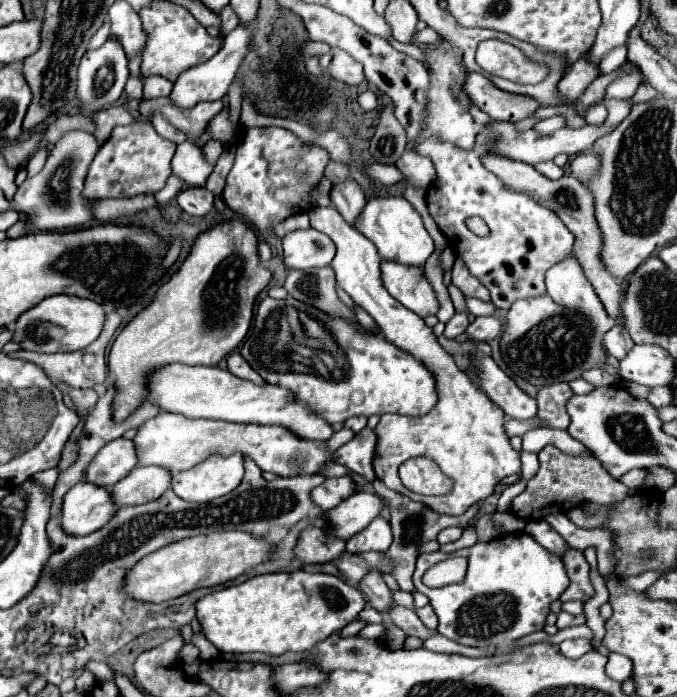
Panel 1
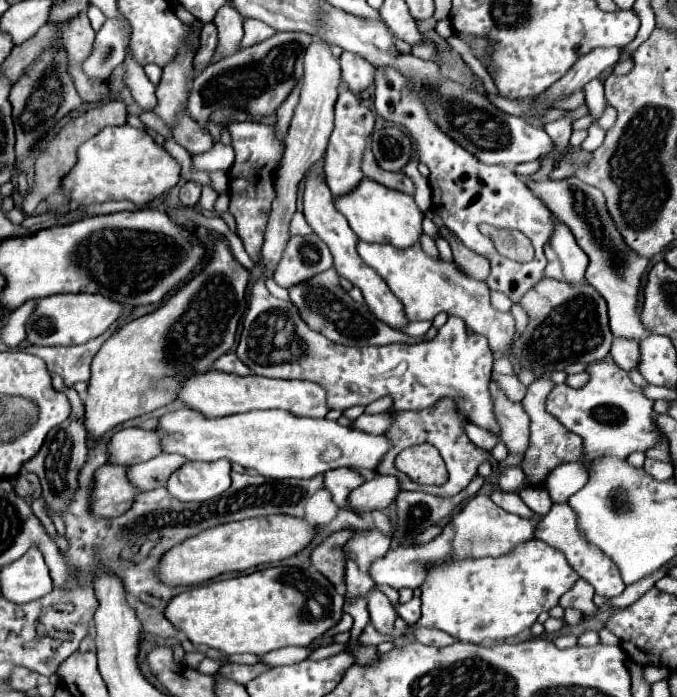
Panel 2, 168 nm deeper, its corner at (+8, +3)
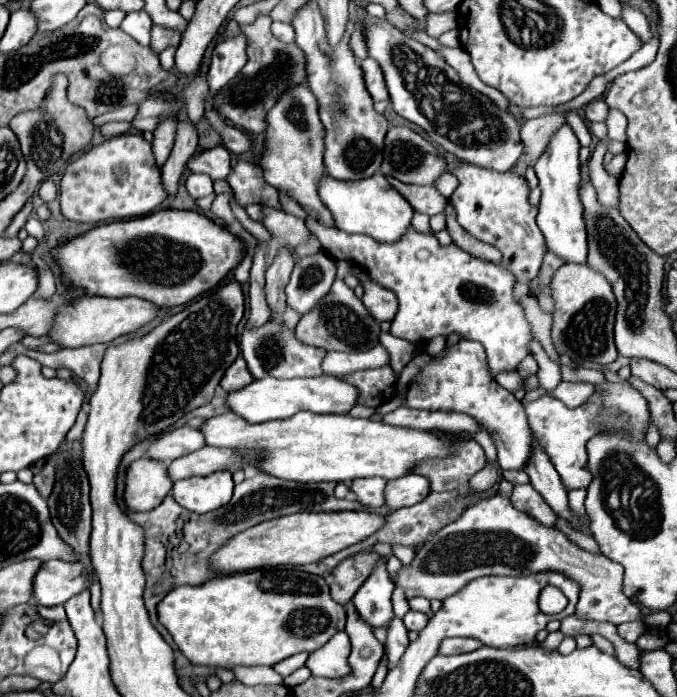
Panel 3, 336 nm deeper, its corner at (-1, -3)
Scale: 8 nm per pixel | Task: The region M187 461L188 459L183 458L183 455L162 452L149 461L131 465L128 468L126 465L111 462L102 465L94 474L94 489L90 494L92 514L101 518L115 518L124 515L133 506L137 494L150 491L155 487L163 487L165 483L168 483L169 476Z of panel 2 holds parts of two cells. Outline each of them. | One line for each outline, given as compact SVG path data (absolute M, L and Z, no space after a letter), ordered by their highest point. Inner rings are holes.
M162 452L149 461L128 467L128 476L139 492L150 491L168 483L169 476L187 461L183 455Z
M108 462L94 474L91 512L101 518L120 517L131 509L137 494L140 492L130 481L126 465Z

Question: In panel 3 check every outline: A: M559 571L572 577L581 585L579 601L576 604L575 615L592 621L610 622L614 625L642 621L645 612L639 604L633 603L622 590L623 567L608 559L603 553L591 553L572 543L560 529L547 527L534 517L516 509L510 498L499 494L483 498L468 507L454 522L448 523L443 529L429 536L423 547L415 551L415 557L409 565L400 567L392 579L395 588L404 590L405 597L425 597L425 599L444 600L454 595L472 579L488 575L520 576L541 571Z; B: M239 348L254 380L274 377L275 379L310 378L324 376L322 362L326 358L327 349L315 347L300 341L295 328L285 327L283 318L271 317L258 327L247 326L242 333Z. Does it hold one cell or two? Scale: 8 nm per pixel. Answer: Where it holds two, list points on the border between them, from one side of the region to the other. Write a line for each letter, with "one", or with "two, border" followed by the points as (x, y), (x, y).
A: one
B: one

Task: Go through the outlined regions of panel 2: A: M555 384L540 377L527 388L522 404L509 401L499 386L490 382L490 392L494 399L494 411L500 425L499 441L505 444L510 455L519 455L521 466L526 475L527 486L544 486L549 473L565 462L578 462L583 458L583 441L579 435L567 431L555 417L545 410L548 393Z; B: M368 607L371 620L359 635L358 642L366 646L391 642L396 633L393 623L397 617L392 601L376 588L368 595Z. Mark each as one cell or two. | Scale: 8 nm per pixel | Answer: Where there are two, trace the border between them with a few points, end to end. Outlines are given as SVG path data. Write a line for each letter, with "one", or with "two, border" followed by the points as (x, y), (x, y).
A: two, border (522, 404), (522, 409), (529, 418), (529, 444), (522, 459)
B: two, border (370, 621), (380, 632), (392, 635)

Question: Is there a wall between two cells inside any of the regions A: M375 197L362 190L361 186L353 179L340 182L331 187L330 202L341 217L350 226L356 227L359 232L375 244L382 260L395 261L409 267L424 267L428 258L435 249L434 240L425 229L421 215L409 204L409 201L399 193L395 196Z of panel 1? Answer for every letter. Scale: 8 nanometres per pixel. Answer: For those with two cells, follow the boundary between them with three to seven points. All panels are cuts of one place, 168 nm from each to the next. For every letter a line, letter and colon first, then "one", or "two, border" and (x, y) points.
A: two, border (368, 196), (365, 205), (355, 220), (356, 226)

